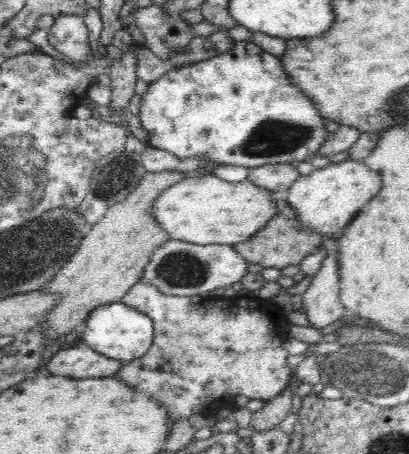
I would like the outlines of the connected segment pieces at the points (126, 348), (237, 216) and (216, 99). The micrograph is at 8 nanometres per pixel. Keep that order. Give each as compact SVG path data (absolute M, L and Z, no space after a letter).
M122 300L110 304L103 304L95 307L89 314L85 327L81 327L83 341L101 355L109 359L128 362L140 359L153 345L155 328L153 320L143 312L128 307Z
M215 174L184 177L177 183L164 189L151 208L151 215L172 240L200 245L235 245L251 239L274 218L277 211L273 193L248 180L227 181Z
M234 41L230 51L224 51L212 58L182 65L178 69L172 69L165 72L158 80L150 83L147 91L142 95L139 118L141 126L148 133L147 145L152 148L162 148L181 160L196 159L204 157L210 162L216 162L222 166L245 167L246 169L257 168L266 164L298 164L310 161L314 154L318 152L318 147L322 146L330 136L326 124L328 120L323 120L319 115L315 104L295 85L291 83L287 72L283 69L279 57L266 52L264 49L256 46L250 41Z

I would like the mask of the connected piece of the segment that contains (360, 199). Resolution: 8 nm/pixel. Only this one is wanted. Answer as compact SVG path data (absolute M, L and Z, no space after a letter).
M346 159L314 170L308 175L300 175L295 184L288 188L286 203L293 208L301 228L319 232L326 238L328 235L339 234L354 215L379 194L382 186L379 176L368 169L363 161Z

